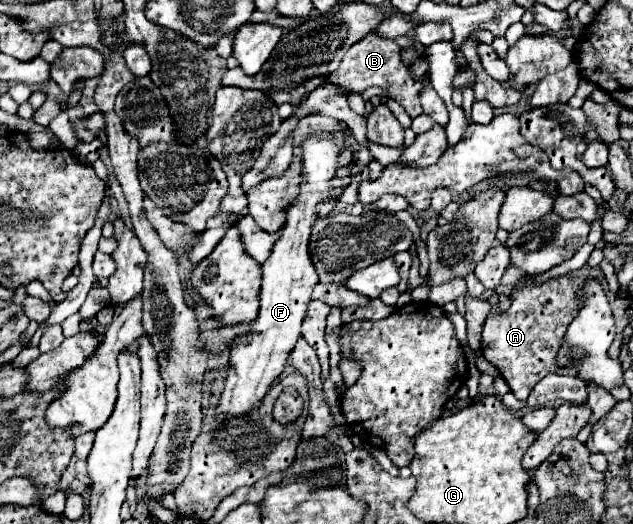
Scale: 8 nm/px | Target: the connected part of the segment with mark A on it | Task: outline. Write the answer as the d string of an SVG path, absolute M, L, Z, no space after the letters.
M582 266L580 270L574 270L566 276L552 278L544 282L542 286L530 288L524 286L524 278L518 280L518 290L514 290L514 298L510 302L510 308L504 314L488 316L484 324L484 346L482 354L484 358L500 370L500 376L510 386L512 394L518 400L526 400L532 392L532 370L534 364L548 364L550 348L558 348L564 336L566 326L576 314L576 288L588 278L588 276L600 276L600 268Z

